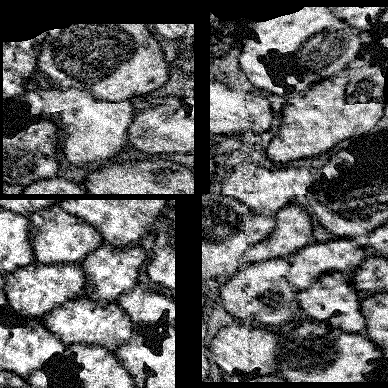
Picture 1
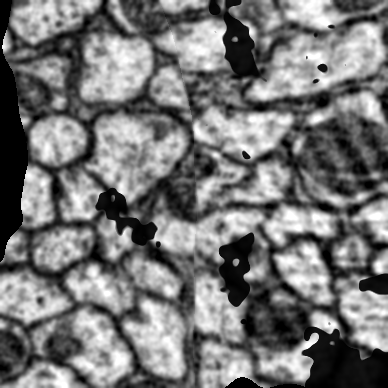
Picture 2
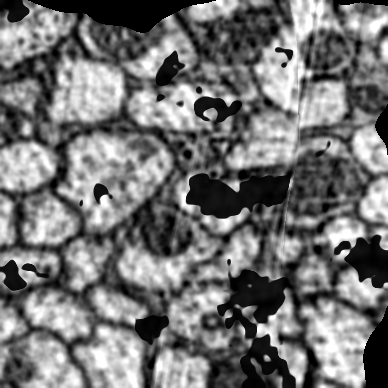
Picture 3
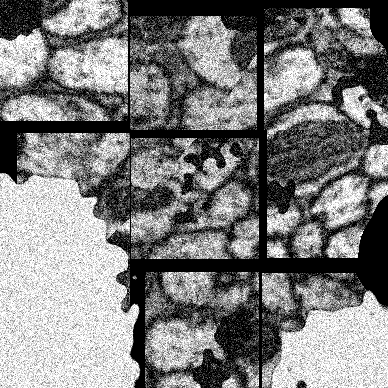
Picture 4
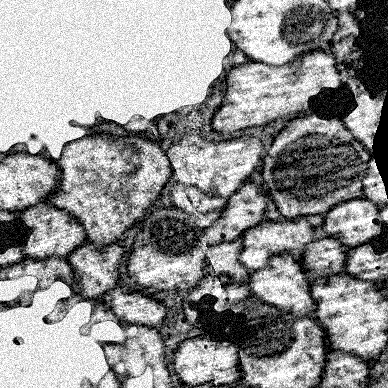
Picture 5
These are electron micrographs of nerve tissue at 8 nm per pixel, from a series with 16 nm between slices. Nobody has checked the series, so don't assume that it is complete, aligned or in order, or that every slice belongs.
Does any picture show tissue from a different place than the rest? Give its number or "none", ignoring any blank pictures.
none

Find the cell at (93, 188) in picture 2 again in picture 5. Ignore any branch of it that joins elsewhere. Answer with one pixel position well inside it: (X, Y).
(45, 232)

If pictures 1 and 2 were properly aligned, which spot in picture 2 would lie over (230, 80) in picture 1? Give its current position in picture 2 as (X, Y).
(262, 14)

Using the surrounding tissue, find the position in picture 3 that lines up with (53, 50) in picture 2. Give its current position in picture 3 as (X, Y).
(27, 74)

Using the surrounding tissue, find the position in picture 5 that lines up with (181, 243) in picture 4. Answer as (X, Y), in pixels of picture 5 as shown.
(211, 287)

